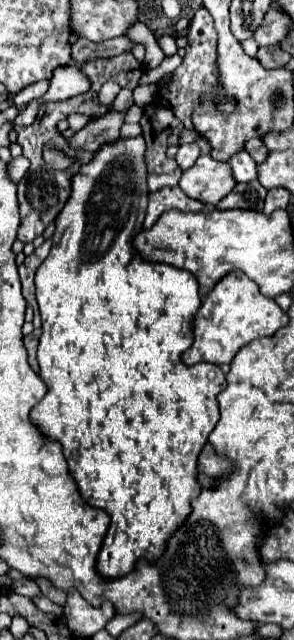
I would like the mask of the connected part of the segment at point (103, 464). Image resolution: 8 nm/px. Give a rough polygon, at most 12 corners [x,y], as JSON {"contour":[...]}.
{"contour":[[144,136],[72,176],[32,410],[112,524],[154,562],[200,494],[221,368],[186,366],[188,270],[132,240]]}

